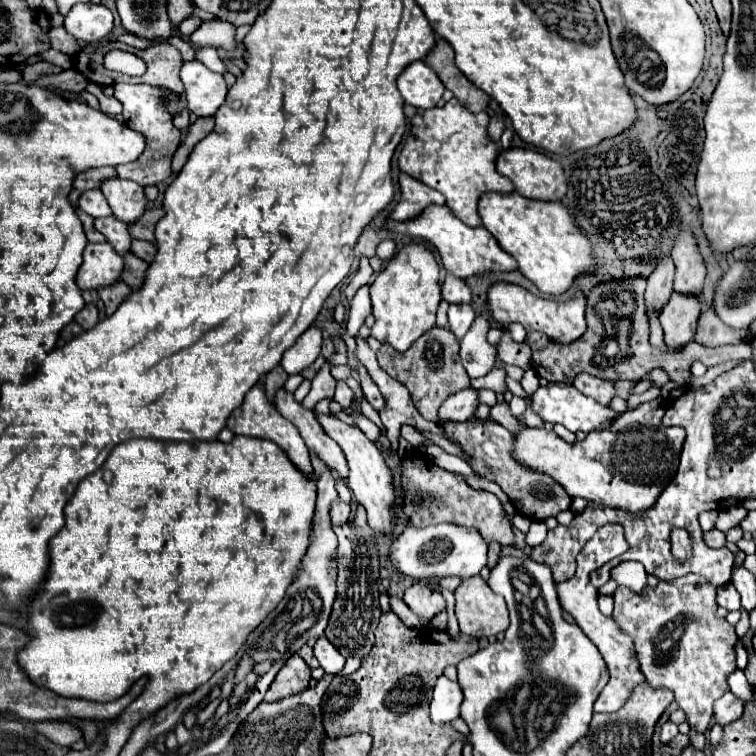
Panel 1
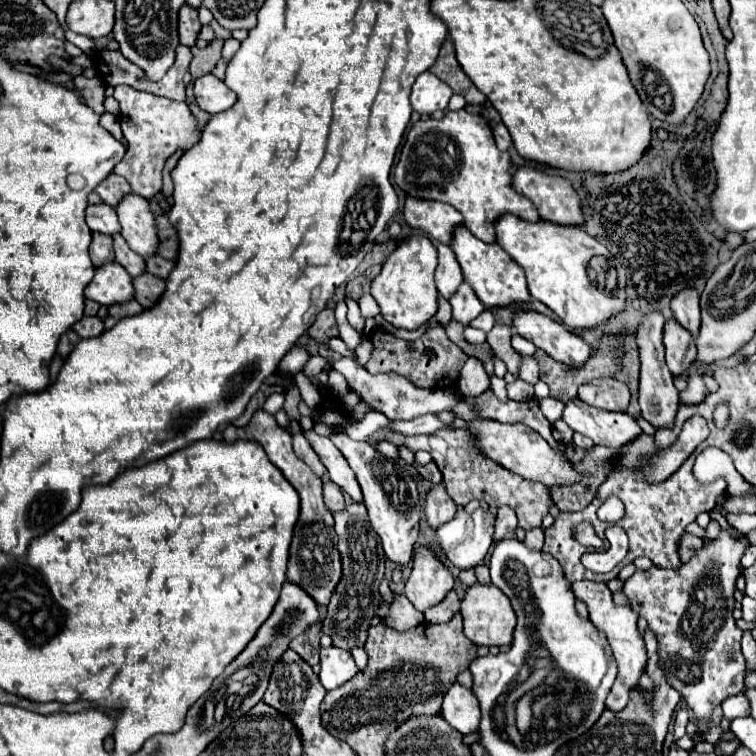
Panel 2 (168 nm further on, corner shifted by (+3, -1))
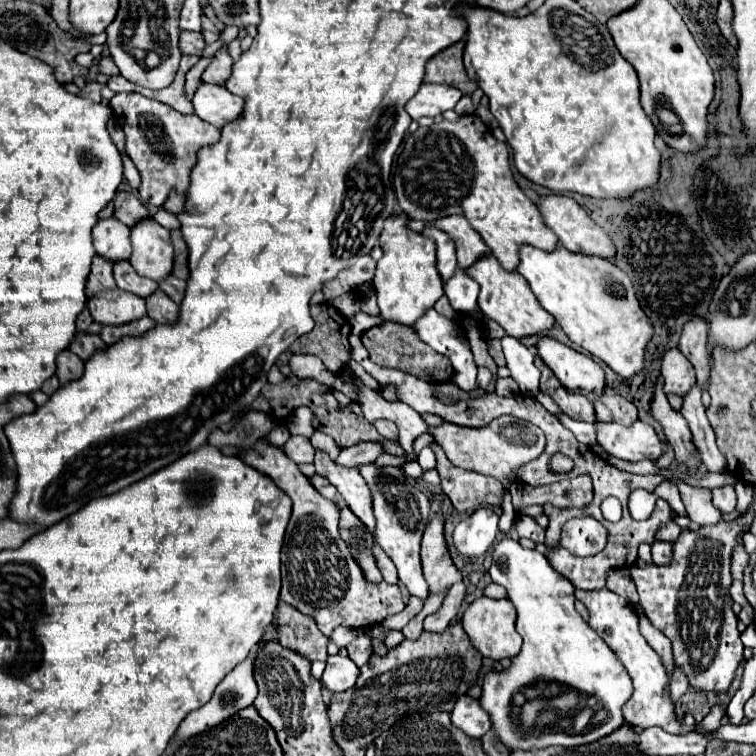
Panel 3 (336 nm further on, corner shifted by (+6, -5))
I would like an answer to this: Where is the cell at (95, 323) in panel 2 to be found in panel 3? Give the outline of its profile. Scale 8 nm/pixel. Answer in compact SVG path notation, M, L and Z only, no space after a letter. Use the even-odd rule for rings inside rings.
M78 331L70 343L70 351L76 353L80 359L90 357L96 349L104 349L106 343L100 339L100 335L92 335L92 333L84 333Z

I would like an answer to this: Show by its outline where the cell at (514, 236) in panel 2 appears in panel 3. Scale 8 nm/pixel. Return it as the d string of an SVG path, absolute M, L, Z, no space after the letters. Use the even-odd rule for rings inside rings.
M522 245L518 273L528 281L538 303L560 323L574 345L602 359L624 379L630 379L642 369L644 347L652 337L652 325L640 309L630 277L616 263L604 257L574 253L562 245L556 245L554 251ZM608 279L620 283L626 295L612 297L604 289Z

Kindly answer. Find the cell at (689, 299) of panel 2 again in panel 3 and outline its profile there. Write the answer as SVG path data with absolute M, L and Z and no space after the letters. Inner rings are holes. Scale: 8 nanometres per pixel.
M692 315L680 333L680 351L694 365L696 379L706 389L706 381L710 375L710 351L708 351L708 325L700 315Z

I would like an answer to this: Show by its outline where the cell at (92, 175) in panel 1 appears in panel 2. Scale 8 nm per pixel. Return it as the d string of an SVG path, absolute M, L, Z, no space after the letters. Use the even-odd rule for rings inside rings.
M113 173L113 175L109 175L109 177L95 189L95 193L99 193L101 199L103 199L107 205L117 207L123 197L127 197L127 195L133 193L133 189L129 187L129 183L127 183L121 175L115 175L115 173Z

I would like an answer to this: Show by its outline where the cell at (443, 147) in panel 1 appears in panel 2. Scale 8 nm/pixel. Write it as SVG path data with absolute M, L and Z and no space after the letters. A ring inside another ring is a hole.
M465 109L461 111L447 111L443 119L427 119L427 121L417 121L403 143L399 163L395 167L395 183L403 189L407 197L417 197L417 199L427 199L427 201L443 201L453 205L463 217L465 217L465 227L481 241L485 243L497 243L495 235L495 221L509 213L525 221L535 221L539 219L537 209L533 203L519 195L513 185L511 185L511 159L507 151L499 151L491 133L491 127L483 115L471 115Z

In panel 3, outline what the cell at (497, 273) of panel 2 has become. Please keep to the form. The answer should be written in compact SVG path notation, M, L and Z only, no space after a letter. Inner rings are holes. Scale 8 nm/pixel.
M480 255L468 269L464 269L464 273L480 285L478 307L482 315L502 325L508 335L518 339L526 335L540 335L554 325L552 315L544 311L542 305L536 301L526 279L518 271L506 271L492 255Z

